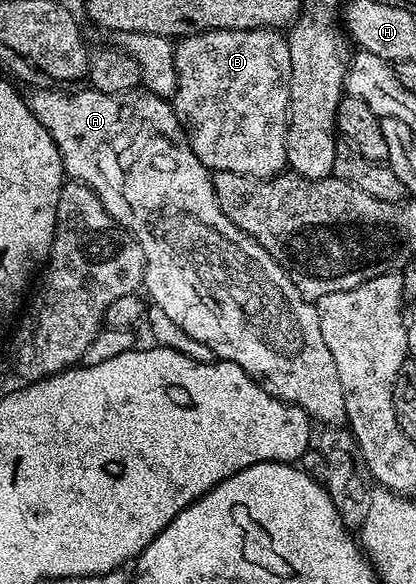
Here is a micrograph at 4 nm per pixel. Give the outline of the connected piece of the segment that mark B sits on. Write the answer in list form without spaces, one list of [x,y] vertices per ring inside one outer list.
[[[206,30],[204,34],[191,34],[187,38],[178,39],[175,48],[175,67],[177,68],[177,88],[173,95],[175,115],[187,142],[193,148],[197,160],[205,164],[208,170],[214,172],[237,172],[246,178],[263,178],[263,90],[286,91],[291,80],[291,61],[289,60],[289,44],[286,37],[278,30]]]

